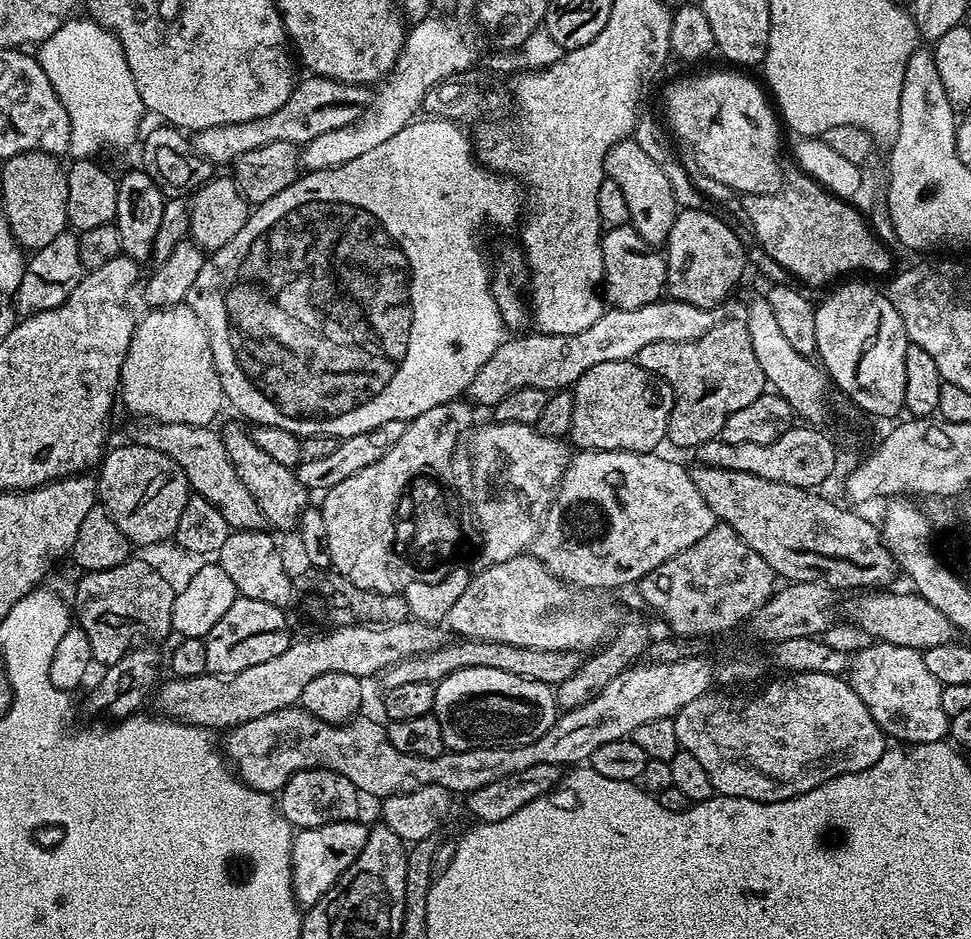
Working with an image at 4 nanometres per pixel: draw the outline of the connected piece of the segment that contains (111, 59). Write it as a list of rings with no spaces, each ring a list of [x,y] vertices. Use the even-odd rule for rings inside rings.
[[[76,19],[65,20],[49,40],[39,45],[38,59],[49,89],[70,120],[71,155],[92,158],[99,148],[126,147],[135,138],[146,109],[116,35],[95,19]]]

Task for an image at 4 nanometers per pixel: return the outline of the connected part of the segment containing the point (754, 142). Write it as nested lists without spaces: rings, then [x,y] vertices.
[[[728,71],[732,72],[708,72],[705,76],[688,76],[685,80],[674,81],[664,92],[665,117],[663,116],[663,119],[671,135],[677,141],[680,139],[692,151],[697,166],[714,183],[721,184],[724,188],[733,188],[744,196],[774,194],[782,187],[780,181],[781,125],[778,123],[777,113],[761,85],[760,89],[750,77],[740,73],[743,71]]]

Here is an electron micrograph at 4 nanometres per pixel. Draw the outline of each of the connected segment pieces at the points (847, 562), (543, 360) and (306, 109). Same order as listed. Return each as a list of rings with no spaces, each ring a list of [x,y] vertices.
[[[697,463],[691,469],[694,486],[698,486],[698,494],[706,498],[706,506],[716,515],[717,521],[729,524],[730,527],[771,566],[777,577],[792,582],[796,576],[796,552],[805,552],[808,556],[821,556],[829,560],[828,569],[822,577],[823,583],[833,590],[839,588],[856,588],[852,590],[876,590],[881,586],[888,586],[892,575],[897,575],[896,559],[880,537],[880,529],[875,523],[871,524],[864,516],[859,516],[851,507],[843,508],[824,496],[819,491],[799,488],[796,485],[786,485],[782,482],[767,481],[754,474],[739,473],[736,470],[719,469]]]
[[[661,298],[654,301],[652,304],[646,306],[638,306],[638,310],[622,310],[621,308],[612,308],[605,311],[603,316],[598,318],[598,322],[594,322],[594,326],[590,326],[587,330],[582,330],[582,334],[577,336],[546,336],[543,334],[522,334],[513,338],[505,339],[499,346],[498,350],[494,350],[494,354],[490,354],[490,359],[482,365],[482,370],[478,370],[478,374],[474,374],[474,378],[470,382],[466,396],[473,405],[488,404],[487,406],[495,406],[498,402],[502,402],[502,398],[506,398],[506,394],[512,393],[513,390],[522,390],[522,386],[538,386],[545,390],[568,390],[575,385],[578,378],[582,378],[582,374],[586,374],[586,370],[590,370],[590,366],[598,366],[598,362],[618,362],[619,360],[633,359],[638,350],[642,350],[645,346],[650,346],[650,342],[670,342],[670,341],[696,341],[698,338],[706,334],[709,330],[721,324],[728,318],[728,312],[723,305],[716,305],[713,308],[704,308],[693,306],[690,303],[682,302],[681,300],[674,300],[671,298]]]
[[[309,75],[307,79],[301,84],[299,81],[293,87],[290,98],[286,98],[286,102],[282,102],[282,106],[278,106],[278,110],[274,110],[274,114],[270,114],[266,118],[254,118],[250,122],[238,122],[202,130],[191,137],[192,148],[214,166],[231,165],[242,154],[246,154],[250,150],[258,150],[262,146],[270,146],[270,142],[290,142],[297,146],[309,144],[320,134],[327,134],[330,130],[338,130],[342,126],[353,124],[364,113],[366,100],[364,101],[365,89],[363,87],[356,84],[343,84],[341,80],[329,80],[326,76]]]

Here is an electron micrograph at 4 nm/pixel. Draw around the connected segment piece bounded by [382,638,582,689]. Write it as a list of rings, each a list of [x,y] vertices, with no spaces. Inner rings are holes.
[[[456,638],[438,650],[427,652],[421,656],[411,656],[382,673],[383,687],[402,686],[405,682],[430,682],[437,685],[450,674],[467,668],[489,668],[490,670],[506,670],[506,674],[514,674],[518,678],[526,678],[534,682],[542,682],[549,686],[557,686],[579,670],[582,656],[579,652],[563,652],[562,650],[534,650],[526,646],[510,646],[506,642],[493,640],[470,640]]]

